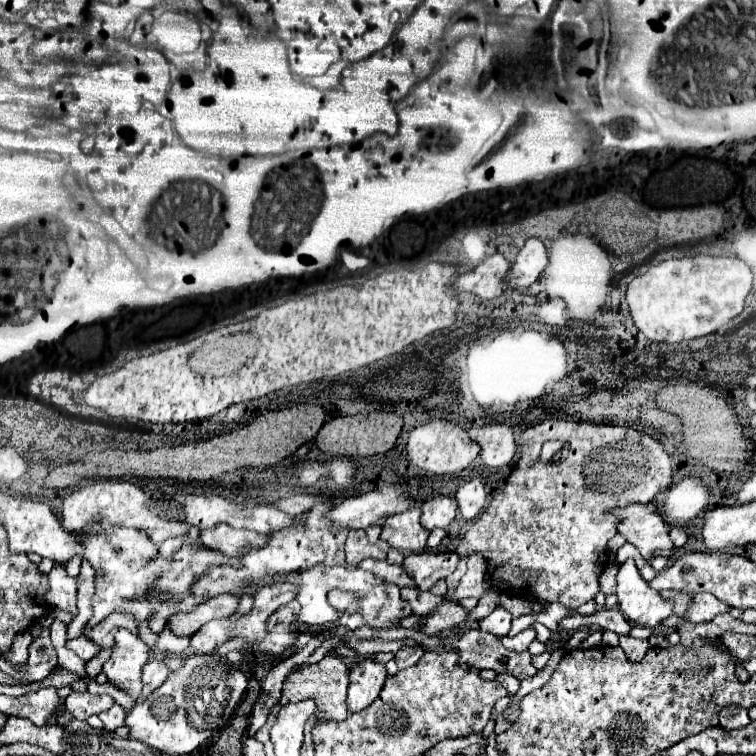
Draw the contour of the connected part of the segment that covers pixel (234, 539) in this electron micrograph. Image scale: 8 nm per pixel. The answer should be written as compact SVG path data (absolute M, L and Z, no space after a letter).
M216 524L214 528L206 528L200 534L200 542L208 548L216 548L224 554L238 556L246 552L246 548L260 548L266 546L268 536L256 534L252 530L238 530L228 524Z

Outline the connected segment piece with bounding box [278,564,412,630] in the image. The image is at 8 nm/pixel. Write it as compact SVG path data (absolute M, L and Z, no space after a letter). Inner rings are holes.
M316 564L312 568L306 570L298 570L298 572L290 572L286 574L286 578L278 578L284 580L288 584L294 584L296 590L296 600L300 602L300 610L298 610L298 622L306 624L306 626L328 626L338 622L342 616L350 616L350 614L362 614L364 624L370 628L394 628L400 624L400 620L404 620L406 616L412 614L410 604L406 604L406 600L402 600L400 590L394 584L384 582L382 578L374 576L368 570L358 568L346 568L346 566L324 566L324 564ZM330 590L344 590L344 592L354 592L358 594L358 600L352 602L344 612L338 612L336 608L332 608L332 604L328 602L328 592Z

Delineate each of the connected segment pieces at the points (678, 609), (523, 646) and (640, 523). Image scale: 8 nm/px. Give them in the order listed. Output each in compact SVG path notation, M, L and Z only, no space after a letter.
M666 590L664 592L660 592L662 597L664 599L670 599L675 602L675 607L674 607L674 615L682 617L685 613L686 610L690 606L690 602L693 598L693 596L683 593L683 592L676 592L675 590Z
M528 628L528 630L524 630L524 632L520 632L520 634L512 636L512 638L510 636L504 636L504 638L500 638L500 642L510 652L524 652L524 650L528 650L528 646L530 646L530 642L534 638L536 638L534 628Z
M632 504L626 508L616 508L614 514L620 518L616 526L618 532L626 538L626 542L640 550L644 560L652 560L656 556L672 556L668 524L658 512L652 510L652 506Z

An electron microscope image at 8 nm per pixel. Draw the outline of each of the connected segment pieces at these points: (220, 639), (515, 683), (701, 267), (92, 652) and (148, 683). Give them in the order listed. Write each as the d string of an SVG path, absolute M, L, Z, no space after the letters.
M238 614L230 616L230 618L222 618L222 620L212 620L210 624L206 624L200 632L196 632L192 636L192 652L194 654L208 654L212 652L216 646L224 644L228 640L228 630L230 624L238 618Z
M500 674L496 680L506 688L506 692L508 692L510 696L514 696L514 694L518 692L518 688L520 688L520 680L514 678L514 676L510 676L510 674Z
M684 256L674 260L664 260L656 266L650 266L644 274L636 276L626 290L626 300L630 306L632 320L636 328L652 342L684 342L694 340L712 332L718 332L724 324L736 318L746 304L746 296L752 292L752 272L750 268L738 258L726 256Z
M83 636L68 640L67 647L76 653L85 662L94 658L94 656L96 656L101 650L97 644L94 644L94 642L86 639Z
M150 660L148 664L144 664L144 668L142 668L142 696L140 696L140 700L148 698L158 686L162 686L162 682L166 678L168 678L168 668L164 666L164 662Z

